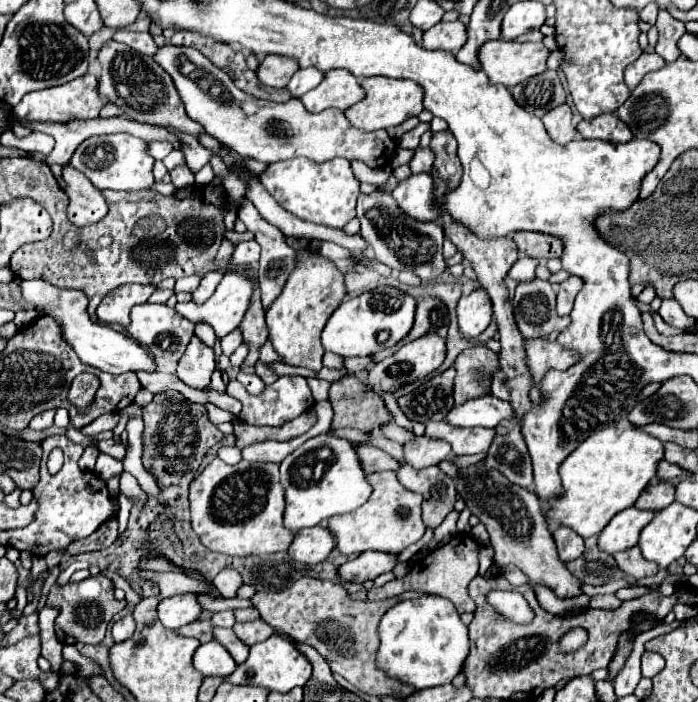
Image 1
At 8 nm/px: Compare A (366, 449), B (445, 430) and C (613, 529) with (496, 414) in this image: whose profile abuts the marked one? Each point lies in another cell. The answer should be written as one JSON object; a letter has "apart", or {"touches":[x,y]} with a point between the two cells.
{"A":"apart","B":{"touches":[468,426]},"C":"apart"}

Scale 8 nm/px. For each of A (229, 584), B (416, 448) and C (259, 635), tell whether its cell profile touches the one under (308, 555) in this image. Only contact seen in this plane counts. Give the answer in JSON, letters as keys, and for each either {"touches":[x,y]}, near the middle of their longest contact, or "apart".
{"A":"apart","B":"apart","C":"apart"}

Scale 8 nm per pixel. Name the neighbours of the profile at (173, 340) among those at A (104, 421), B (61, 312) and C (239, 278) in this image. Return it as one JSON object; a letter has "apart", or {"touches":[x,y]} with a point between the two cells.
{"A":"apart","B":{"touches":[138,341]},"C":{"touches":[184,316]}}

